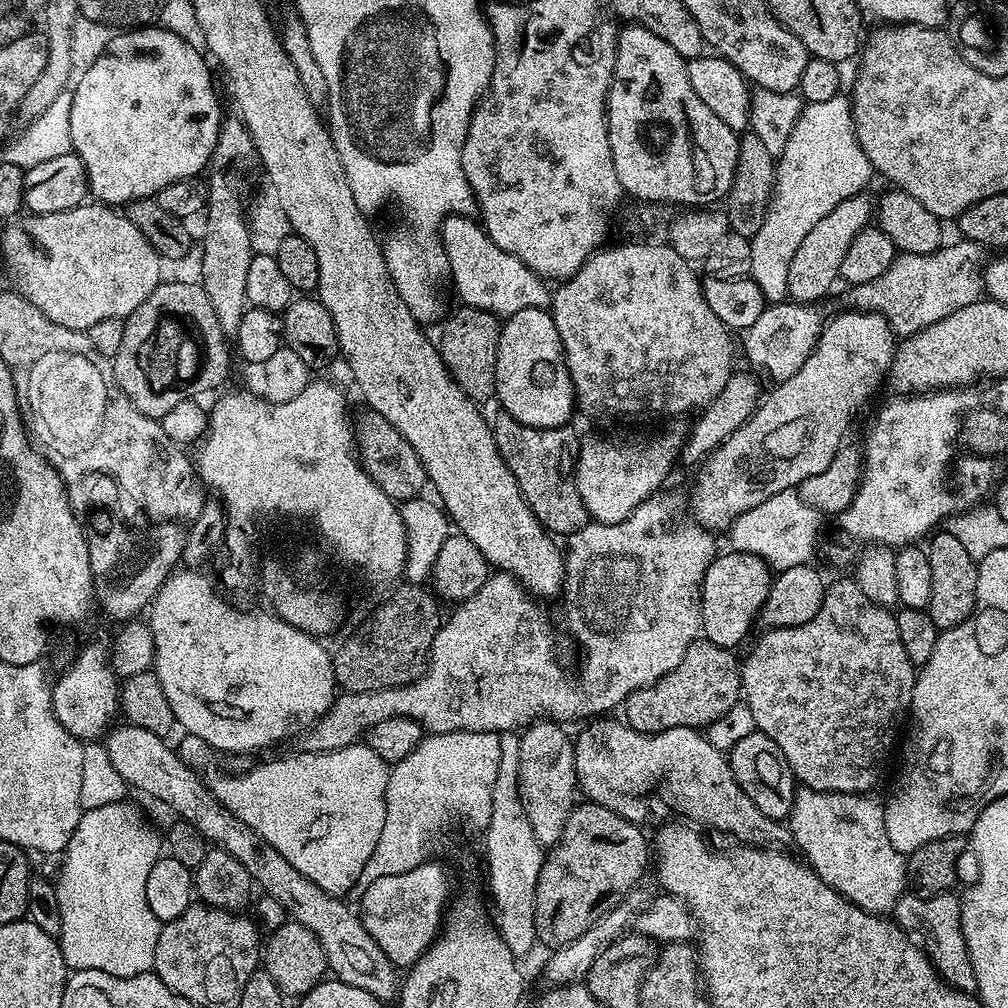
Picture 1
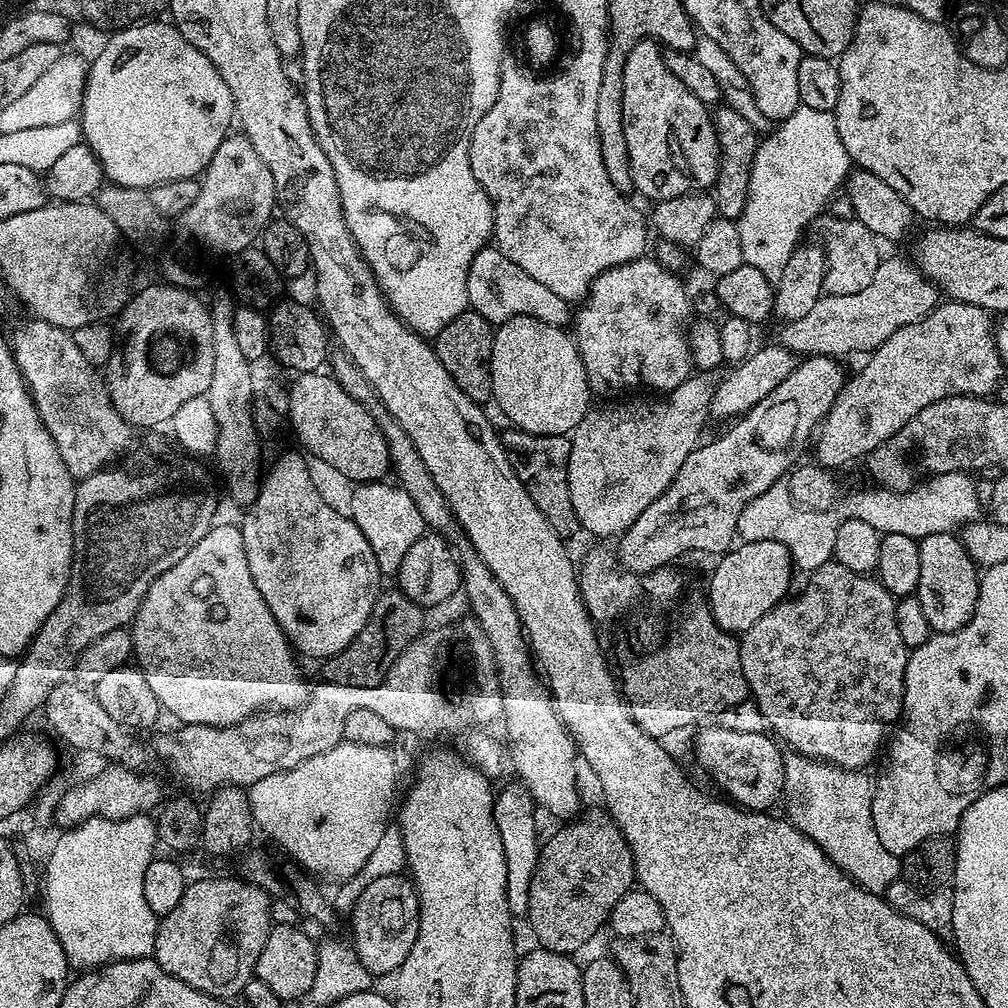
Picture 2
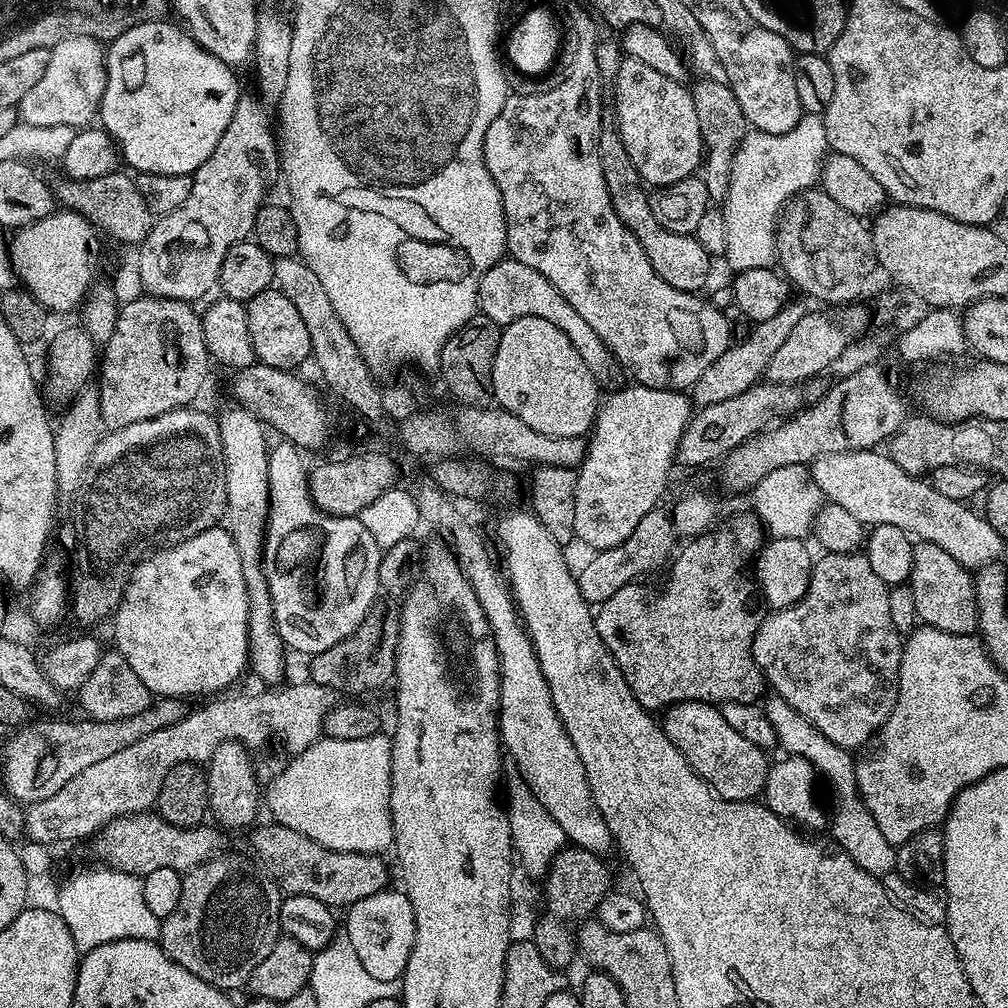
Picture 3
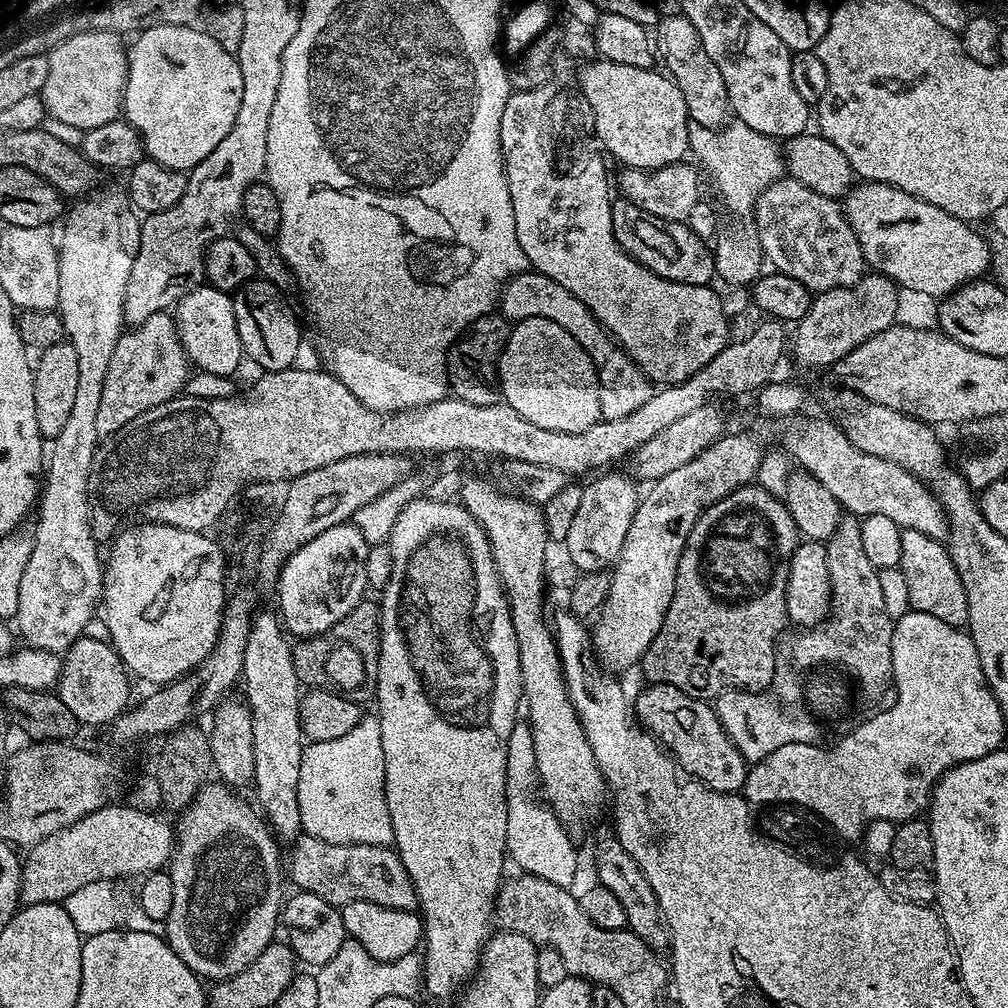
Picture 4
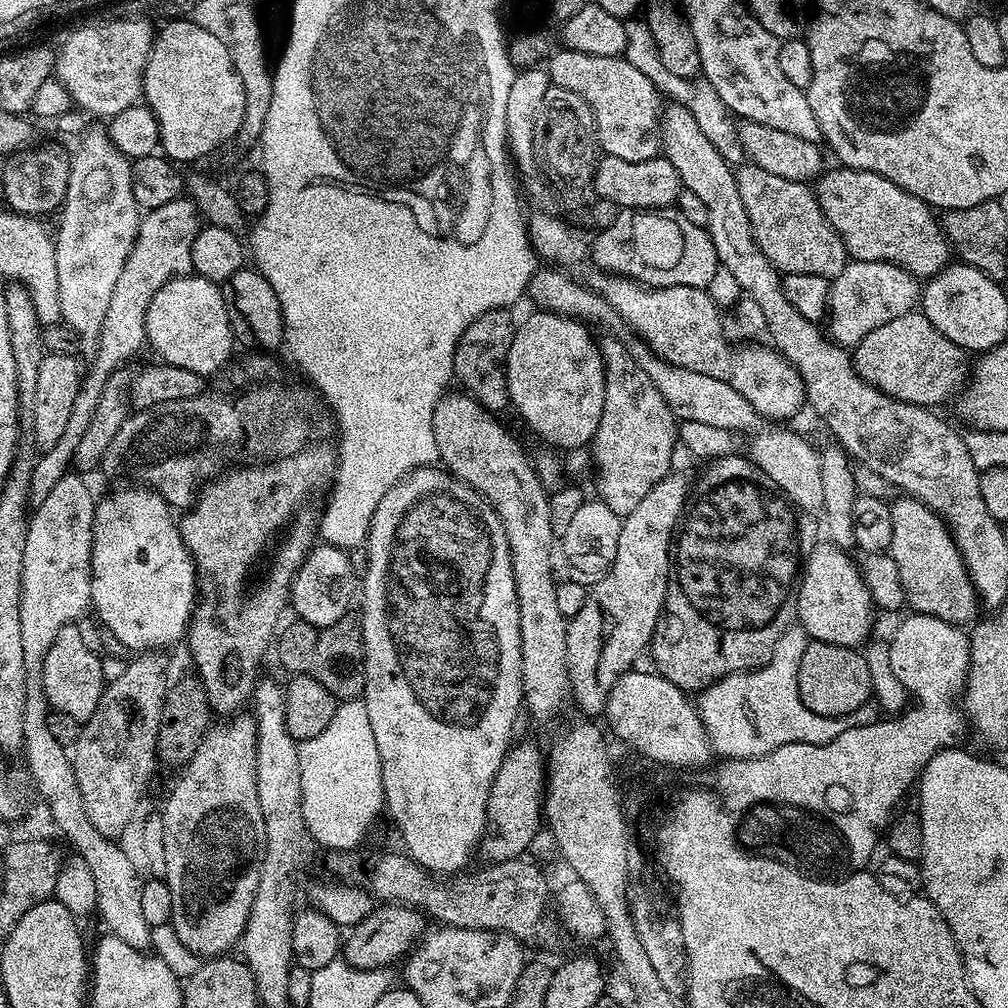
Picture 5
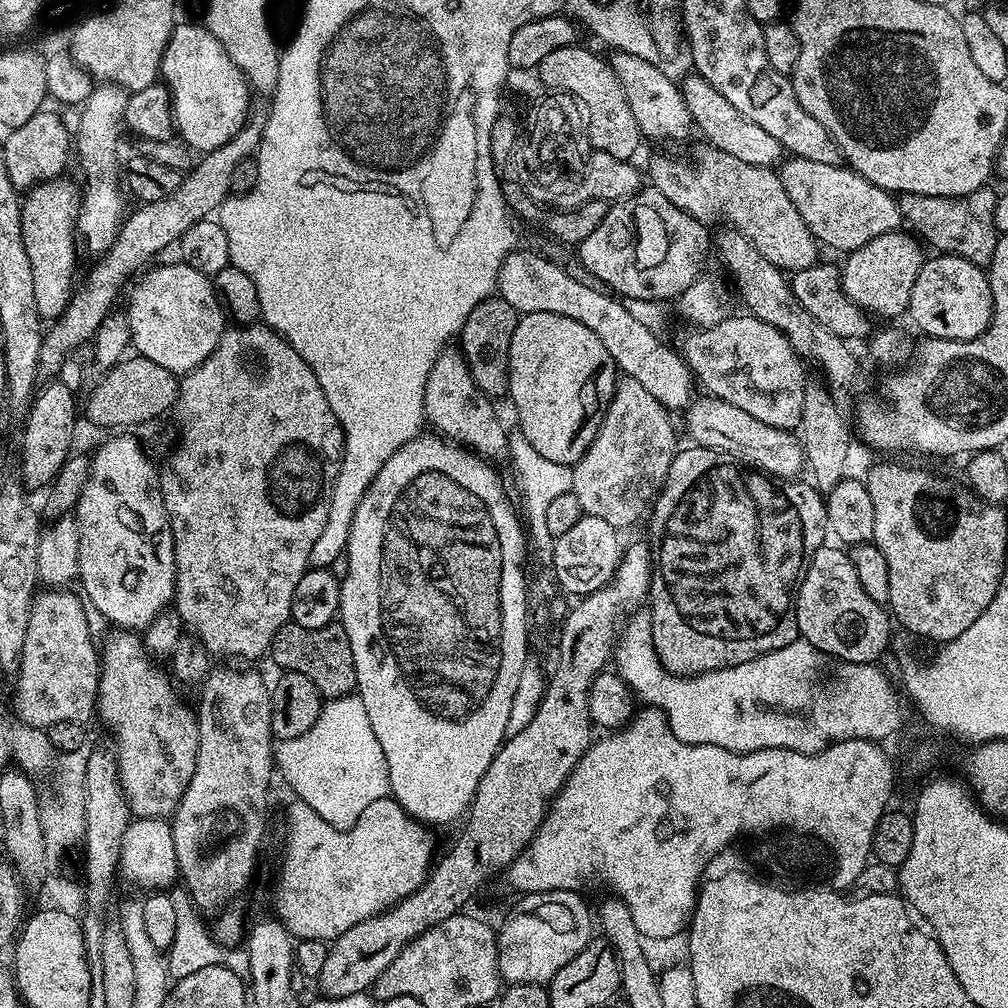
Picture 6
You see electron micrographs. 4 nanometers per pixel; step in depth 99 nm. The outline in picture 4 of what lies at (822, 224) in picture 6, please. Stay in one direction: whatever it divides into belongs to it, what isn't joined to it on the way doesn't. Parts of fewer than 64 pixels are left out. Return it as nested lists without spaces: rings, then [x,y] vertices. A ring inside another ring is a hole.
[[[860,182],[849,188],[848,195],[843,197],[842,207],[845,218],[850,222],[850,230],[854,230],[862,246],[867,267],[888,277],[900,288],[943,298],[957,292],[964,284],[981,279],[989,271],[992,256],[988,252],[987,239],[979,236],[969,221],[954,218],[954,214],[946,214],[946,210],[938,210],[938,206],[930,206],[930,202],[914,198],[914,194],[906,194],[906,190],[898,190],[889,184]]]

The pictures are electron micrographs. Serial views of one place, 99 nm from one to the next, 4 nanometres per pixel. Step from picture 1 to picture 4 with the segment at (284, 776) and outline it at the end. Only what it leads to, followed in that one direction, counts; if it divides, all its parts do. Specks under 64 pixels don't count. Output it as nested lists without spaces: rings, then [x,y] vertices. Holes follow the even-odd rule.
[[[361,715],[360,721],[340,738],[330,738],[330,742],[309,743],[305,747],[302,754],[302,766],[298,774],[298,814],[303,835],[322,838],[322,842],[392,844],[394,830],[384,793],[382,734],[380,721],[375,715]]]

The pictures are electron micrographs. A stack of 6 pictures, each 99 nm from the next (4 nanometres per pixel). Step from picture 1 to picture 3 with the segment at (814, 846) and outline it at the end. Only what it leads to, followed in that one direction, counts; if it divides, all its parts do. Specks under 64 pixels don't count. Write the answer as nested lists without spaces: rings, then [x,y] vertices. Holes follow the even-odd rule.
[[[768,694],[763,697],[762,707],[770,726],[776,735],[776,743],[789,756],[801,756],[812,763],[812,767],[828,783],[832,791],[832,812],[830,808],[830,824],[832,820],[832,836],[836,839],[835,847],[844,852],[862,870],[871,876],[882,878],[896,866],[896,848],[886,842],[886,834],[878,830],[876,816],[864,805],[864,797],[860,795],[860,787],[856,785],[856,766],[851,751],[826,738],[809,722],[790,706],[781,696]]]

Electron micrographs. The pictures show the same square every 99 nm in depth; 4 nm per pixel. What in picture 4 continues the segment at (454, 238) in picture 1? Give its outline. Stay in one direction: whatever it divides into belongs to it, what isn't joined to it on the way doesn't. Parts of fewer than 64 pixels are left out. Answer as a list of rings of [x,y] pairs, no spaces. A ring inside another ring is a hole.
[[[535,270],[512,276],[500,290],[498,312],[509,322],[550,318],[550,322],[558,322],[558,326],[562,326],[562,330],[566,330],[566,334],[570,334],[570,338],[590,354],[590,362],[594,362],[594,370],[598,374],[598,406],[603,419],[622,420],[634,410],[646,406],[653,396],[654,384],[648,375],[625,354],[604,325],[598,323],[596,315],[581,300],[574,298],[566,286],[558,286],[554,278],[546,278],[546,274]]]

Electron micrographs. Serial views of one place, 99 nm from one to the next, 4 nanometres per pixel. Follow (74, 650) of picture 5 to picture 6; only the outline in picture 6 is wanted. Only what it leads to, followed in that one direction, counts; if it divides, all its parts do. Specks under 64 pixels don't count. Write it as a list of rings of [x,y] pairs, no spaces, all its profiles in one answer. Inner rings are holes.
[[[44,590],[32,601],[30,620],[26,626],[26,642],[22,642],[20,668],[14,677],[16,693],[12,696],[12,708],[20,719],[17,721],[30,728],[46,730],[54,726],[54,722],[87,725],[88,719],[93,719],[94,716],[102,656],[98,651],[98,644],[92,641],[92,628],[88,625],[89,609],[85,601],[68,591],[72,590]]]

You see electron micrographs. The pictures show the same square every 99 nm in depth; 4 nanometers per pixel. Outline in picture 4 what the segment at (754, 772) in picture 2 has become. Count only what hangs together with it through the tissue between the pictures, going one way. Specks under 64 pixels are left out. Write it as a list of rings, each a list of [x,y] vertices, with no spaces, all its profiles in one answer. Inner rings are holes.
[[[669,684],[647,685],[645,692],[634,696],[637,721],[651,732],[672,757],[691,776],[715,792],[739,793],[747,785],[749,761],[730,742],[722,722],[716,717],[715,707],[709,701],[691,696]]]

